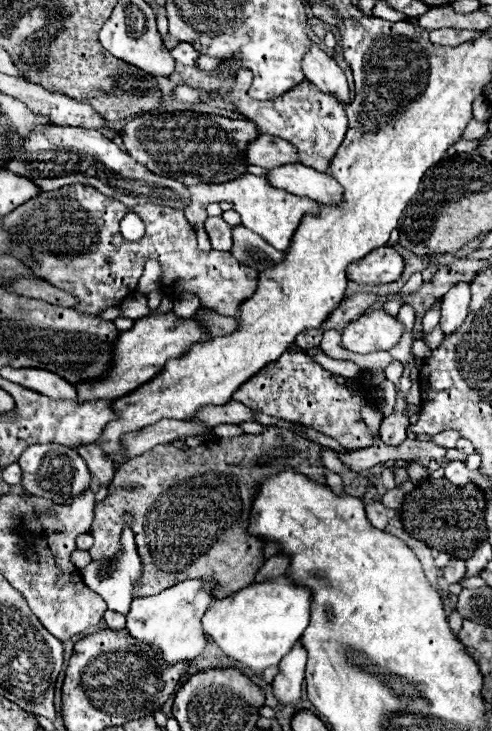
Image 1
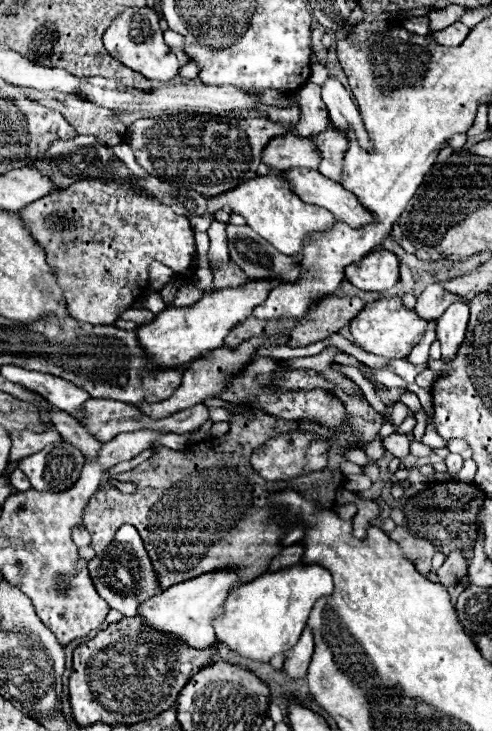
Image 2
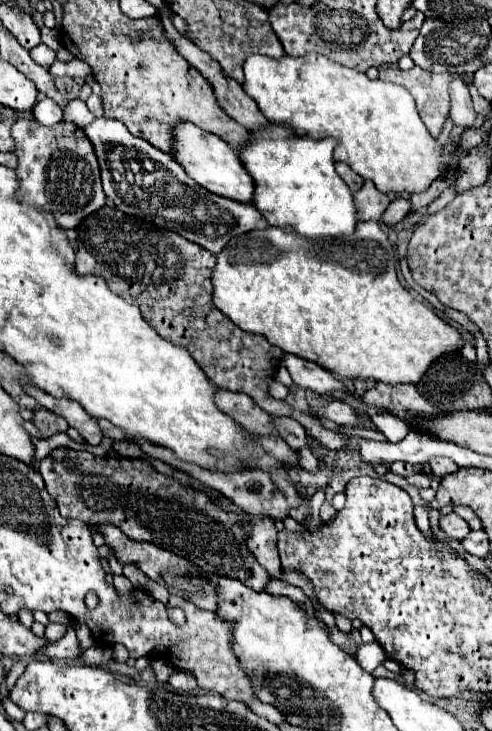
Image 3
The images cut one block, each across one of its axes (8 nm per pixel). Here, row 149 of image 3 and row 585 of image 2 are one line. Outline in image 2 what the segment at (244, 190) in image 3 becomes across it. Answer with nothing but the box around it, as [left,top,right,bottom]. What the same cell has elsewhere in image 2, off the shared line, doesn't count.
[138,570,238,650]

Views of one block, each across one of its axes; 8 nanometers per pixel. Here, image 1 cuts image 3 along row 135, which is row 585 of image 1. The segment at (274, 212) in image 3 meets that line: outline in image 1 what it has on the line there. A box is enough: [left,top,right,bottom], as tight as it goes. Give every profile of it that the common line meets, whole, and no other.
[202,576,310,674]

